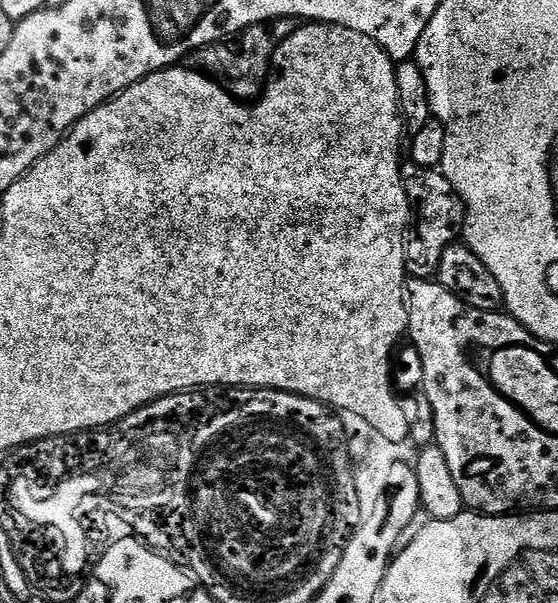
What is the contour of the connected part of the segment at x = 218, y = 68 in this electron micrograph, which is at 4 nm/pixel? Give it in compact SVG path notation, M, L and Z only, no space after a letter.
M290 17L287 19L270 19L268 23L257 23L238 35L231 35L206 47L200 47L192 52L192 70L208 75L215 80L223 90L242 101L256 101L265 92L265 84L273 70L273 54L277 46L291 33L295 33L299 26L298 20Z

